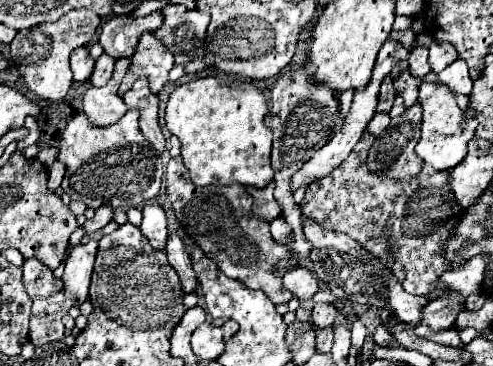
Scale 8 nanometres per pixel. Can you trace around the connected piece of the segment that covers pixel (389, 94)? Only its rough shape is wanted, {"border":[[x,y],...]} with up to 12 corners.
{"border":[[385,77],[377,113],[389,113],[395,95],[393,79]]}

